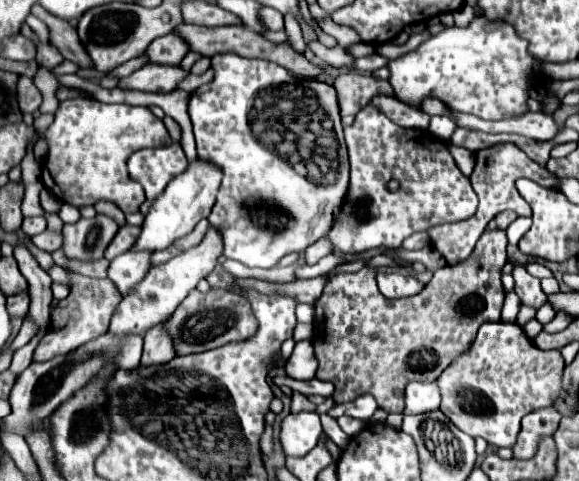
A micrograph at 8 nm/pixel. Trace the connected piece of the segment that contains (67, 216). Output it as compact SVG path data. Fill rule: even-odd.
M62 203L58 215L64 223L76 223L80 219L80 211L74 205L68 205L68 203Z

